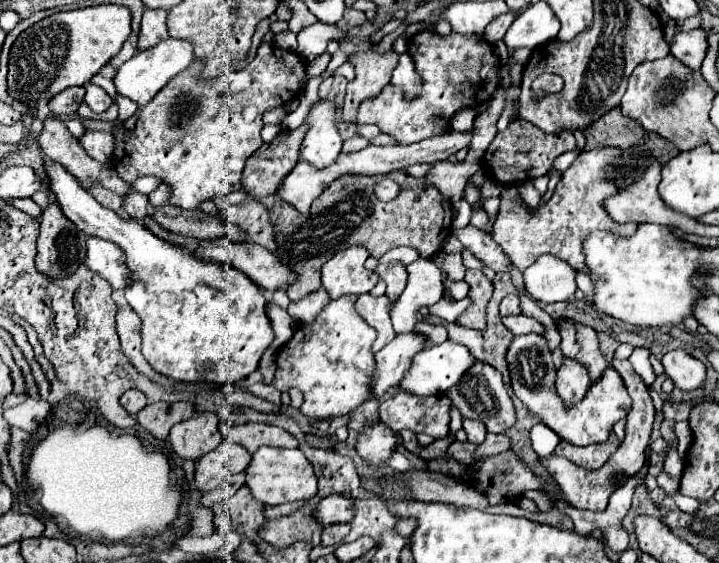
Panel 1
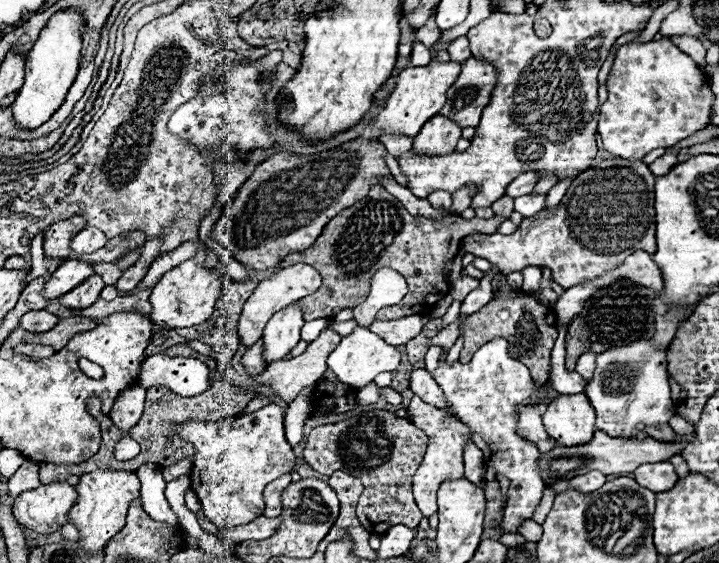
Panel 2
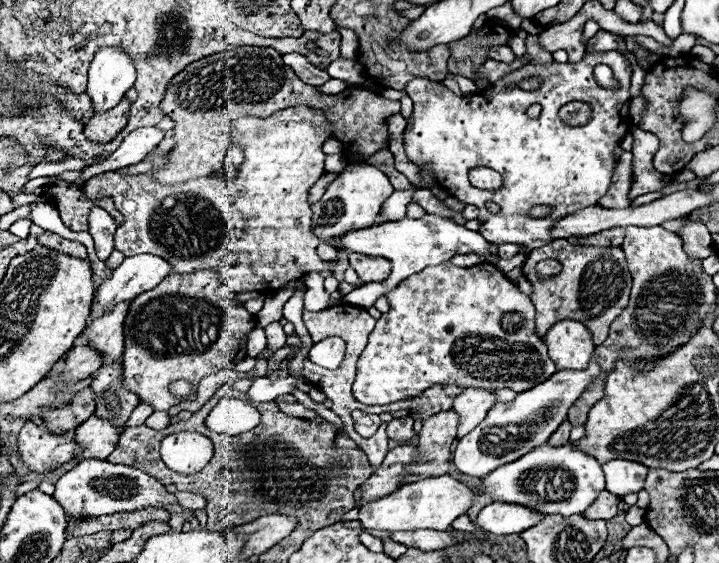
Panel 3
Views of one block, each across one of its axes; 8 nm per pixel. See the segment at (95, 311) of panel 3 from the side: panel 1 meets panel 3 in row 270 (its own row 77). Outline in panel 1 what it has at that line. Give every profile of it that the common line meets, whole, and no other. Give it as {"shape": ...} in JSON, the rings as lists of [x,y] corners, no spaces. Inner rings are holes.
{"shape":[[[168,38],[164,42],[158,42],[154,48],[148,48],[144,52],[138,52],[136,56],[132,56],[128,62],[124,62],[120,66],[120,70],[116,70],[116,76],[114,76],[116,92],[124,98],[130,98],[138,106],[144,106],[154,98],[154,94],[158,94],[158,90],[162,90],[162,86],[166,86],[170,82],[170,78],[174,78],[176,74],[186,70],[188,64],[192,62],[192,58],[194,58],[194,52],[192,52],[192,44],[188,40]]]}

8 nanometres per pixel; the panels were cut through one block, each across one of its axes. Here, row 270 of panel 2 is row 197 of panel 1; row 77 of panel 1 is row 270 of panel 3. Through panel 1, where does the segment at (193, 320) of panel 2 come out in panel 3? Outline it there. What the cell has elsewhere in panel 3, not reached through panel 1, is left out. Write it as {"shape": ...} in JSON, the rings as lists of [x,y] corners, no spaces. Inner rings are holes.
{"shape":[[[294,106],[284,108],[268,118],[244,116],[232,124],[232,136],[244,152],[244,164],[234,180],[226,176],[210,176],[202,180],[190,180],[186,184],[162,186],[152,180],[150,172],[138,176],[120,176],[118,172],[106,172],[90,178],[84,184],[86,196],[94,200],[100,196],[114,198],[116,208],[124,216],[124,224],[118,228],[116,250],[124,252],[124,256],[146,252],[158,254],[170,260],[170,264],[174,264],[174,272],[178,274],[216,268],[222,276],[222,282],[234,292],[270,292],[282,288],[294,278],[302,278],[306,272],[325,271],[330,266],[335,268],[336,260],[324,262],[316,254],[320,240],[312,234],[312,210],[308,204],[310,186],[316,184],[326,172],[326,154],[322,146],[328,138],[332,138],[332,124],[328,122],[326,114],[310,106]]]}

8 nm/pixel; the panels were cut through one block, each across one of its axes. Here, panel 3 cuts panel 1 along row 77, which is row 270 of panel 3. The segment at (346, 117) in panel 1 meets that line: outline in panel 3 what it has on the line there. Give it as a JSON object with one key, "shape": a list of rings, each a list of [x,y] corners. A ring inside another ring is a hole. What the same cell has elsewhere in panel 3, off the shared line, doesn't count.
{"shape":[[[356,252],[348,254],[348,262],[356,270],[356,274],[360,276],[362,282],[380,282],[392,270],[390,260],[374,258],[374,256],[364,256],[364,254],[356,254]]]}

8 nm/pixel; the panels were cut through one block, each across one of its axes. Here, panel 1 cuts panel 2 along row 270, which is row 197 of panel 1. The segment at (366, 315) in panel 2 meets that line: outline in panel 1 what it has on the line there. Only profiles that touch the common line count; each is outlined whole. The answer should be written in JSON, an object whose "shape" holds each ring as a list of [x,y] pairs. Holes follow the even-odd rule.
{"shape":[[[383,177],[374,186],[374,193],[383,202],[392,202],[400,194],[400,186],[389,177]]]}

